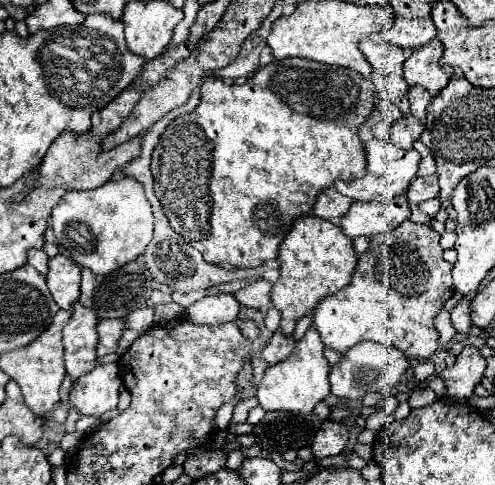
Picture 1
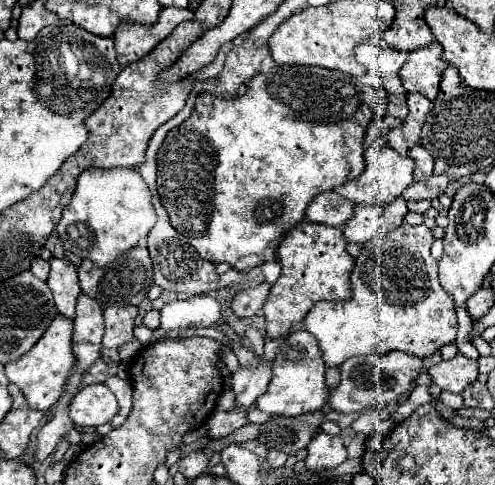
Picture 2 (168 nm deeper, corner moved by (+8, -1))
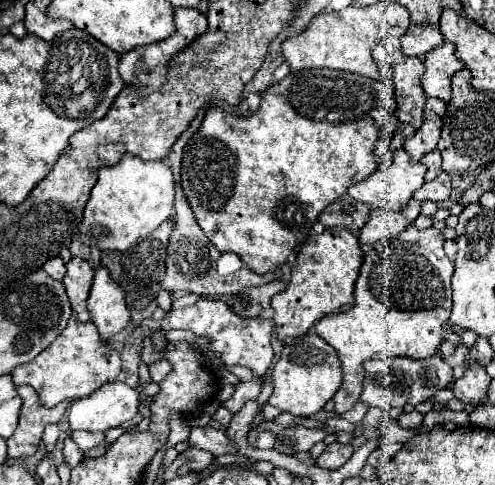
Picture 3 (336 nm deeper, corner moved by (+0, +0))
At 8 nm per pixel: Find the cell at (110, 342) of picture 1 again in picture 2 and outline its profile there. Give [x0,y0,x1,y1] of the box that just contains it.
[102,306,138,348]

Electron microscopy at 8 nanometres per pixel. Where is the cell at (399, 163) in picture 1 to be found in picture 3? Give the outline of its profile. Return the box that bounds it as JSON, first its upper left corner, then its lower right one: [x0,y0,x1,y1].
[348,149,426,211]

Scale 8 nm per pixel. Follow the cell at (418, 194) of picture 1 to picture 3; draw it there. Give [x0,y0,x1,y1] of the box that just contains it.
[414,173,452,203]

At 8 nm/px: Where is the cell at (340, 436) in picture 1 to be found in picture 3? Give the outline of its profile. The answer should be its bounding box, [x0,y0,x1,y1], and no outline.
[316,441,354,469]

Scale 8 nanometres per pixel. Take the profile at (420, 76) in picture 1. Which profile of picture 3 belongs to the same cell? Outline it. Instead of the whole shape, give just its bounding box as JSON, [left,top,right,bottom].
[422,41,464,101]

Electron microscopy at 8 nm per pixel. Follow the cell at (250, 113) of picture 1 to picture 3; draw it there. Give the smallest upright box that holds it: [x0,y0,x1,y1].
[182,69,396,273]

